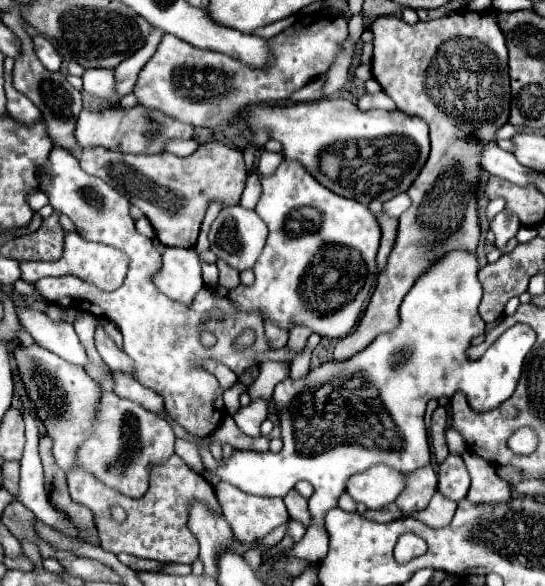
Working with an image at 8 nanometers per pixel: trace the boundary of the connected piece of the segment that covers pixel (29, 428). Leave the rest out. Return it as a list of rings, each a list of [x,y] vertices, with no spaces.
[[[24,414],[26,422],[26,448],[24,456],[20,460],[22,470],[20,470],[20,502],[28,506],[38,520],[42,520],[46,526],[58,530],[60,534],[68,538],[76,538],[80,542],[88,542],[82,530],[72,522],[72,518],[54,508],[48,500],[48,494],[44,492],[44,470],[42,462],[38,456],[38,428],[36,420],[28,414]]]

